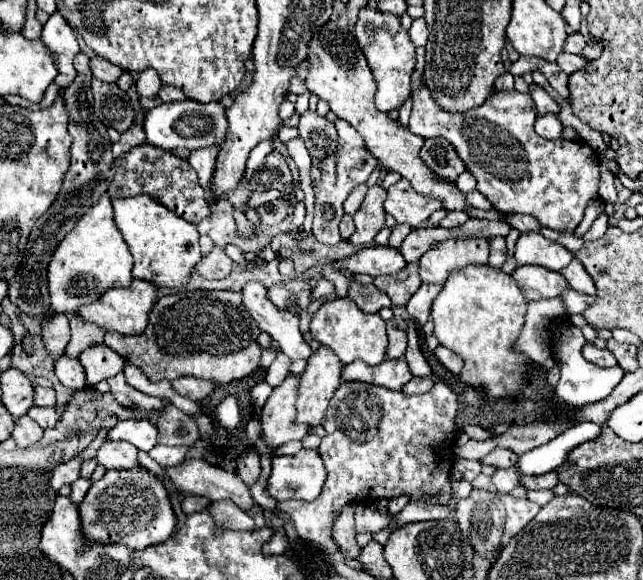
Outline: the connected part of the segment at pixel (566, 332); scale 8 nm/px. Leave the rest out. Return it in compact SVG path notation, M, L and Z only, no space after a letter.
M559 323L555 327L555 341L553 341L553 357L561 369L561 379L555 387L555 395L551 399L551 409L575 409L585 403L595 403L605 399L617 383L623 379L623 369L621 367L611 367L603 369L597 365L591 365L583 359L582 348L586 343L582 331L579 331L571 323Z

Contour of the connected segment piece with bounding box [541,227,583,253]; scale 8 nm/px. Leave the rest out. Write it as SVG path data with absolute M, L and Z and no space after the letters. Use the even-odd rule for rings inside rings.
M545 227L541 229L541 233L543 233L547 239L551 239L551 241L563 245L567 251L573 251L573 253L583 247L583 239L581 239L581 237L575 237L573 233L557 233L557 231L545 229Z

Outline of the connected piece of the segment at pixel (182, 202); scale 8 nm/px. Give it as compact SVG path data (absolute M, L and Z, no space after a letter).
M147 143L133 147L129 153L115 159L115 177L109 185L111 199L135 197L141 193L151 195L153 199L157 199L159 203L163 203L173 213L177 213L179 217L183 217L185 221L189 221L193 225L197 225L211 213L205 191L199 185L199 177L195 175L195 169L189 165L189 161L179 159L169 151L151 147Z

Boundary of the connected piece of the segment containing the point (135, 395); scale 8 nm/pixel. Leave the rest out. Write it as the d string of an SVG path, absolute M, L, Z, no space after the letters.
M117 373L115 377L107 379L107 383L109 383L109 387L111 387L113 397L115 397L119 403L123 403L125 407L129 407L129 405L139 405L139 407L145 407L145 409L147 409L147 407L149 407L149 409L159 409L159 407L163 407L163 401L159 401L157 397L143 395L141 391L133 389L131 385L127 385L123 373Z

